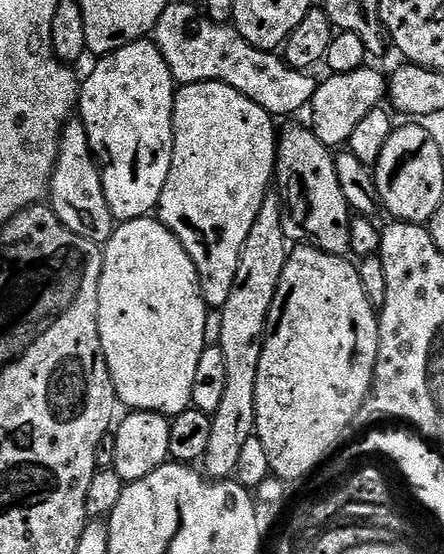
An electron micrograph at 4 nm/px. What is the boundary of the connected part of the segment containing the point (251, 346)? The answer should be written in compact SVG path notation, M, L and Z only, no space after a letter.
M269 193L264 198L262 209L258 209L258 217L254 217L250 237L246 237L246 245L238 261L238 277L234 277L234 289L230 289L230 298L218 311L222 317L222 337L218 345L222 349L222 357L226 357L226 390L222 393L221 404L212 415L210 445L202 460L203 474L213 481L235 476L240 452L256 430L258 361L262 361L270 305L274 305L274 293L278 293L278 281L289 250L290 240L282 225L280 196Z

